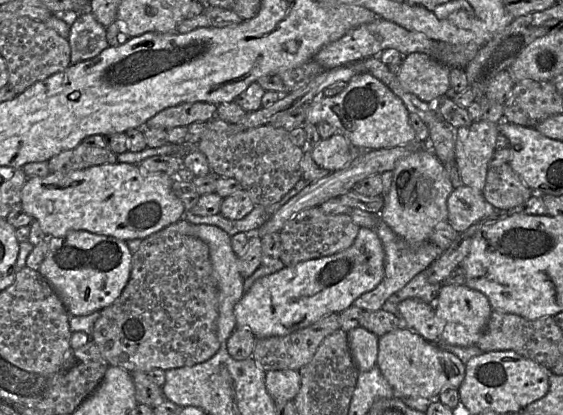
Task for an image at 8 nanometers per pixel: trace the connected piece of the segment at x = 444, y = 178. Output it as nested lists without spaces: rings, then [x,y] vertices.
[[[421,148],[399,160],[393,169],[392,184],[384,195],[385,204],[379,214],[390,229],[410,243],[428,241],[434,227],[447,221],[447,199],[456,185],[444,164],[431,149]]]

